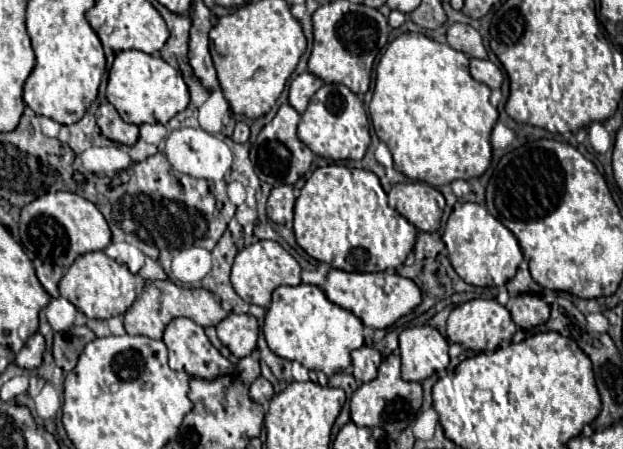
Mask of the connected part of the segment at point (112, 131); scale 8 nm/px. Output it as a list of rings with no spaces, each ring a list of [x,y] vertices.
[[[106,101],[98,107],[96,111],[96,123],[102,131],[104,137],[120,143],[120,145],[128,145],[132,147],[138,139],[138,127],[136,125],[130,125],[130,123],[124,123],[118,115],[118,111]]]

